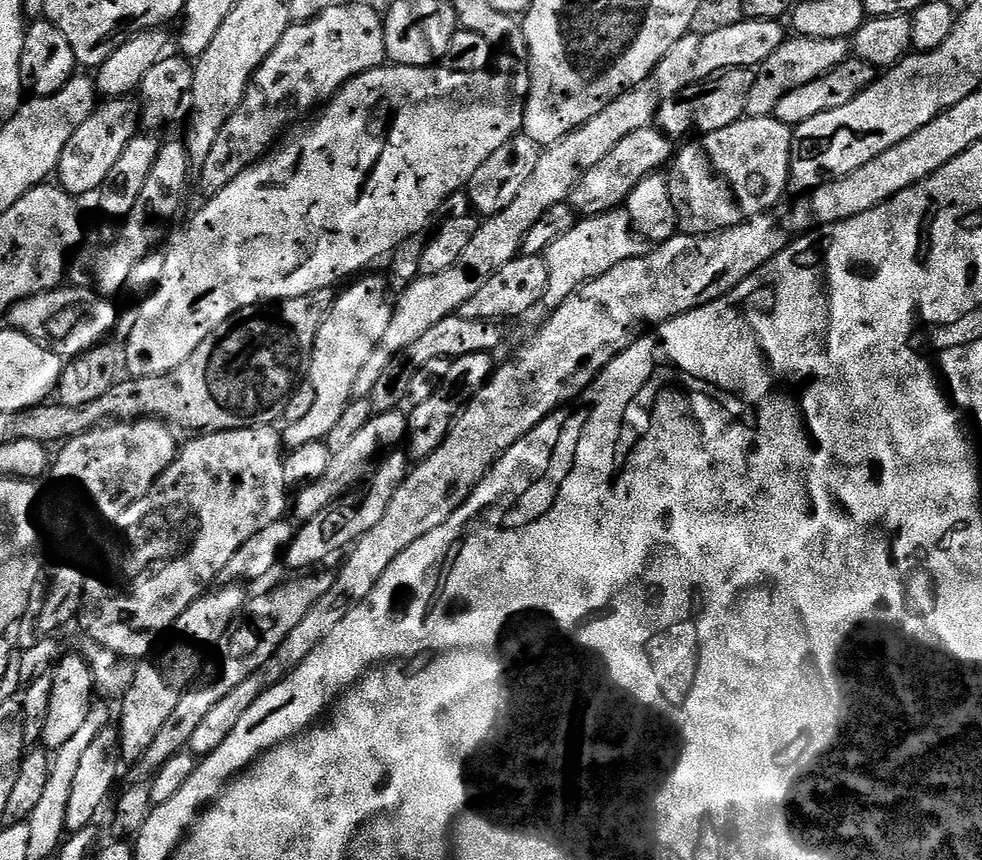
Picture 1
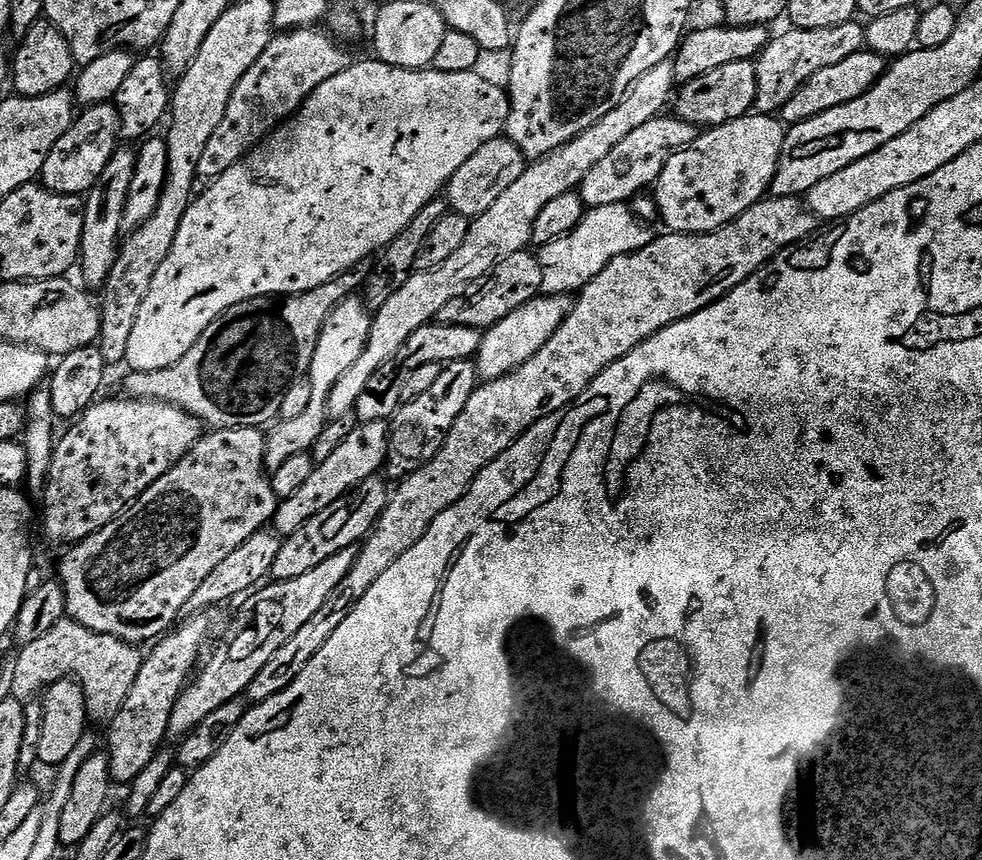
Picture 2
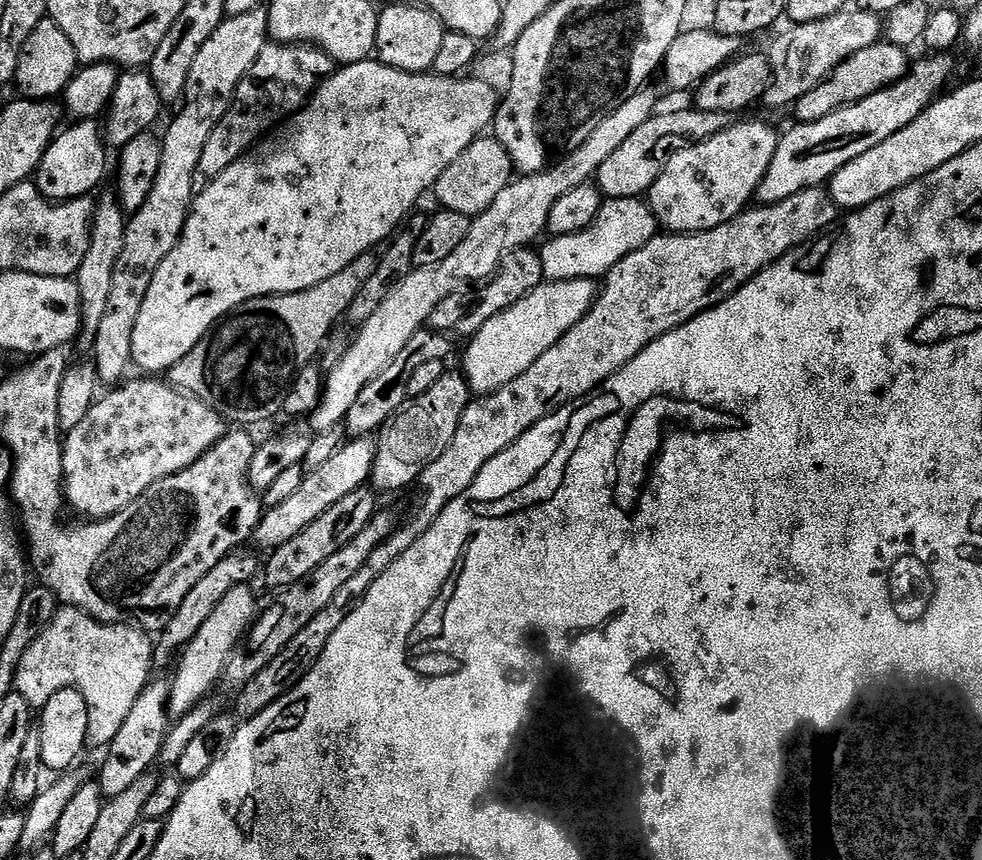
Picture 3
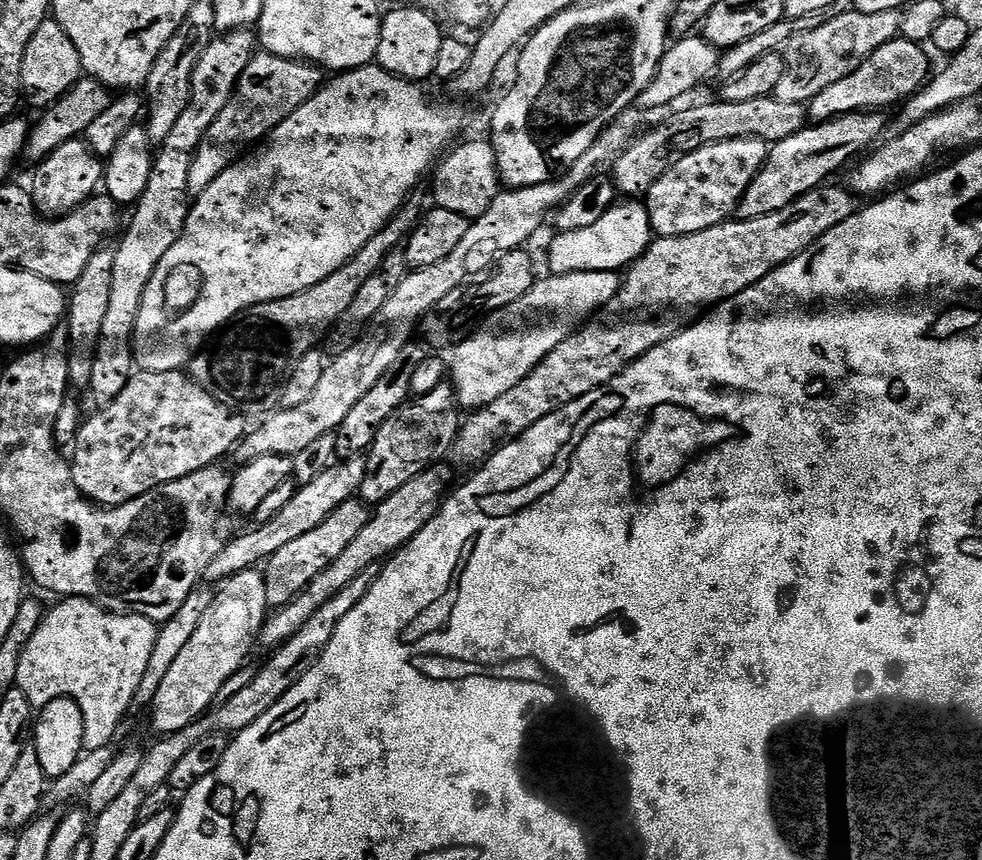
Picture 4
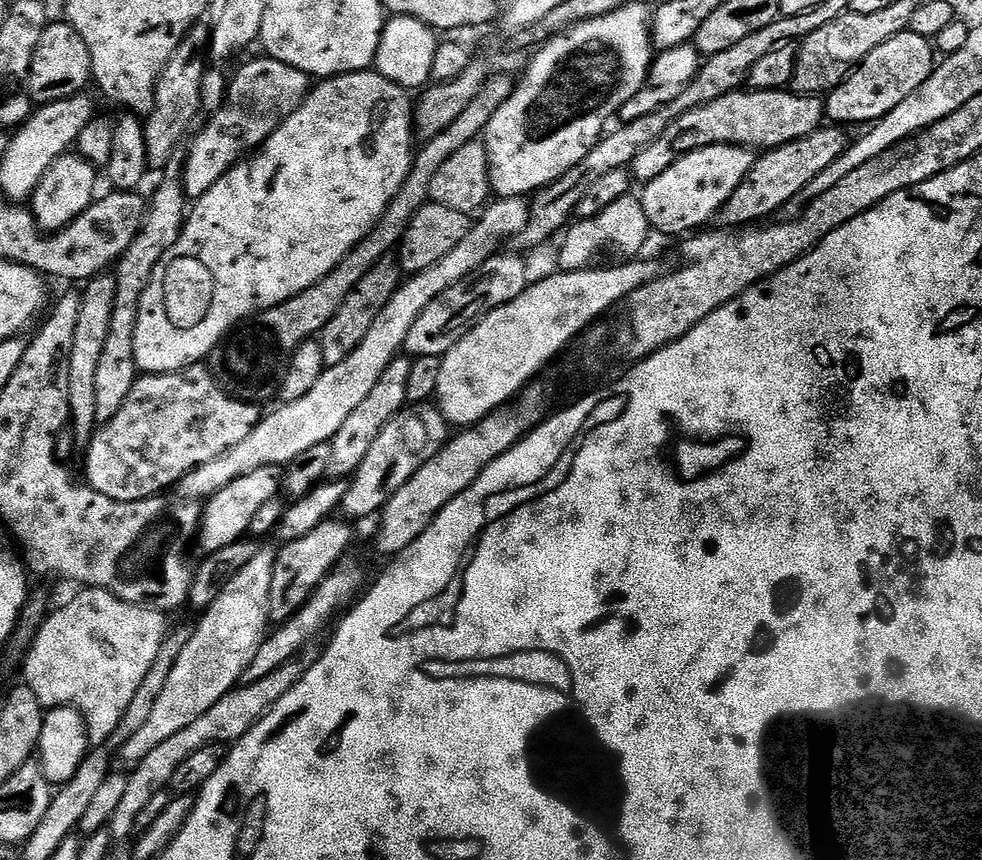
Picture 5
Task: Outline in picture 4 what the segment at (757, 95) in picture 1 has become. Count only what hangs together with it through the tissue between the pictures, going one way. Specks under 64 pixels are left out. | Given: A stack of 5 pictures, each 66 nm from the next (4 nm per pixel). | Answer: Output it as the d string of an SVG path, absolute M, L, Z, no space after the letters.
M850 11L846 14L838 14L838 18L830 18L822 26L814 30L798 32L788 41L783 49L784 73L782 82L778 82L775 95L782 102L798 102L807 105L826 86L834 86L834 82L846 78L846 74L854 74L854 70L865 60L878 50L878 46L886 46L886 42L897 39L900 36L900 12L887 12L886 14L862 14L858 11Z

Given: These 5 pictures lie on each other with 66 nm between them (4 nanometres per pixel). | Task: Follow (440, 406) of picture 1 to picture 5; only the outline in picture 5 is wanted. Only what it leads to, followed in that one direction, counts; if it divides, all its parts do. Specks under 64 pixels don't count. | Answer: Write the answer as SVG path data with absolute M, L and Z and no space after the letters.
M435 403L405 406L394 419L386 422L386 426L382 426L382 434L378 434L378 439L374 442L372 449L367 452L362 466L358 466L358 470L347 481L344 497L338 509L339 515L348 522L364 520L372 515L375 517L383 509L389 495L397 488L406 486L406 482L410 482L410 478L414 478L414 474L418 474L418 470L422 470L422 466L426 466L426 462L430 462L430 458L434 458L434 454L438 454L438 450L442 450L442 446L448 443L449 439L449 422Z

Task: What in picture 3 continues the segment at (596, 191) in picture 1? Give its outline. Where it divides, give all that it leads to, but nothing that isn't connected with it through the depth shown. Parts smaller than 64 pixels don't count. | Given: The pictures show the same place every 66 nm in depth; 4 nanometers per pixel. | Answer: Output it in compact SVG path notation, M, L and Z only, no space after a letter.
M695 106L684 108L681 112L662 112L642 122L642 126L638 126L638 130L634 130L634 134L630 134L630 138L626 138L626 142L622 142L622 146L618 146L618 150L614 150L606 162L602 162L594 182L607 199L643 197L654 186L658 174L662 174L666 162L670 162L678 150L706 142L730 124L729 113L707 112Z

